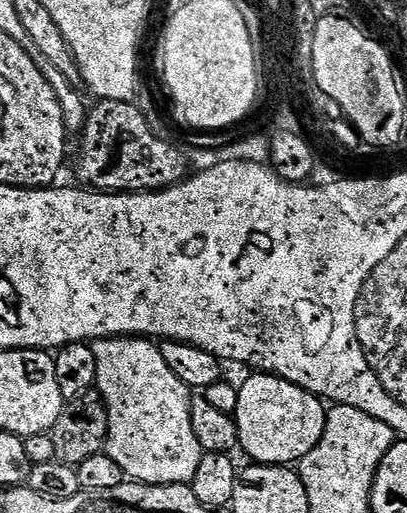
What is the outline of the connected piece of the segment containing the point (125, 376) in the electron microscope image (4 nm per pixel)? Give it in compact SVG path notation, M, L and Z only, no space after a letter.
M100 338L91 343L98 363L96 387L108 410L108 444L106 452L133 481L151 486L187 485L191 483L203 450L191 425L193 393L166 365L157 343L144 338Z

